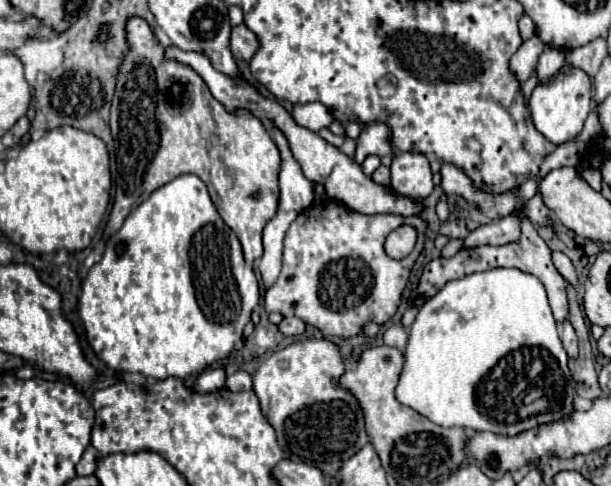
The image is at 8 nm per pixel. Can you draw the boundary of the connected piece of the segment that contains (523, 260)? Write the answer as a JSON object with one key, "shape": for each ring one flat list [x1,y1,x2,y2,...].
{"shape":[[523,202,517,205,520,211,521,220,521,235,518,241,514,243,506,243,506,245,500,245,500,247,492,247,492,245,482,245,482,247,474,247,474,249,462,249,458,251,454,257,450,259,444,259,444,257,438,257,438,259,432,259,426,267,424,267,424,273,420,277,420,285,418,289,412,293,412,297,416,295,424,295,424,297,432,297,436,295,448,281,454,281,454,279,462,279,470,273,478,273,478,271,488,271,488,269,494,269,494,267,516,267,524,273,532,273,536,275,542,285,546,287,546,293,548,293,548,301,550,301,550,307,552,307,552,313,554,317,560,321,560,319,566,319,568,317,568,301,566,301,566,281,564,277,556,271,554,263,552,263,552,251,548,249,548,245,542,241,542,237,536,233,536,227,526,219,526,215,523,210]]}

